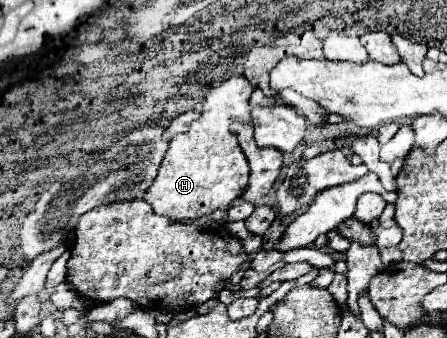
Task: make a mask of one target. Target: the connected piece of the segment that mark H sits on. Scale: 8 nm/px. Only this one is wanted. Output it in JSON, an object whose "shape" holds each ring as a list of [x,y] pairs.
{"shape":[[[235,74],[205,96],[201,118],[189,126],[187,134],[179,134],[171,140],[153,184],[143,192],[153,212],[177,220],[195,220],[215,210],[229,210],[231,202],[243,194],[249,178],[249,164],[245,156],[225,156],[227,148],[223,138],[235,136],[229,132],[233,120],[251,120],[251,92],[253,86],[249,80],[243,74]]]}

